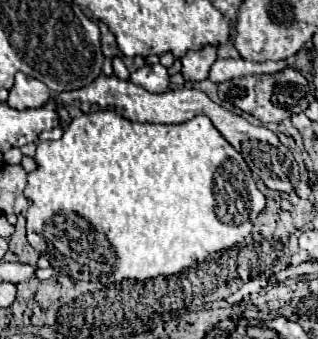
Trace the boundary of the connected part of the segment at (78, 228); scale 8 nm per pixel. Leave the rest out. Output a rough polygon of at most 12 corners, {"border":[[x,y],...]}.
{"border":[[200,114],[40,142],[28,242],[102,284],[244,244],[264,210]]}

